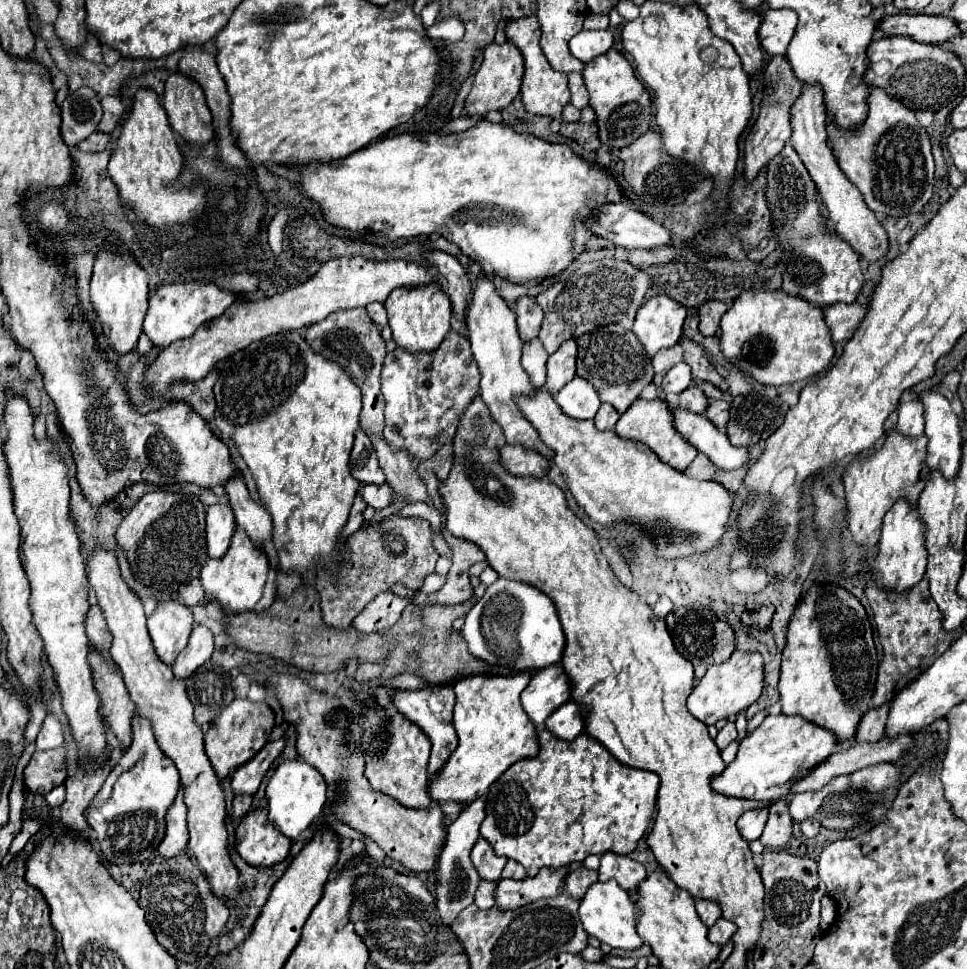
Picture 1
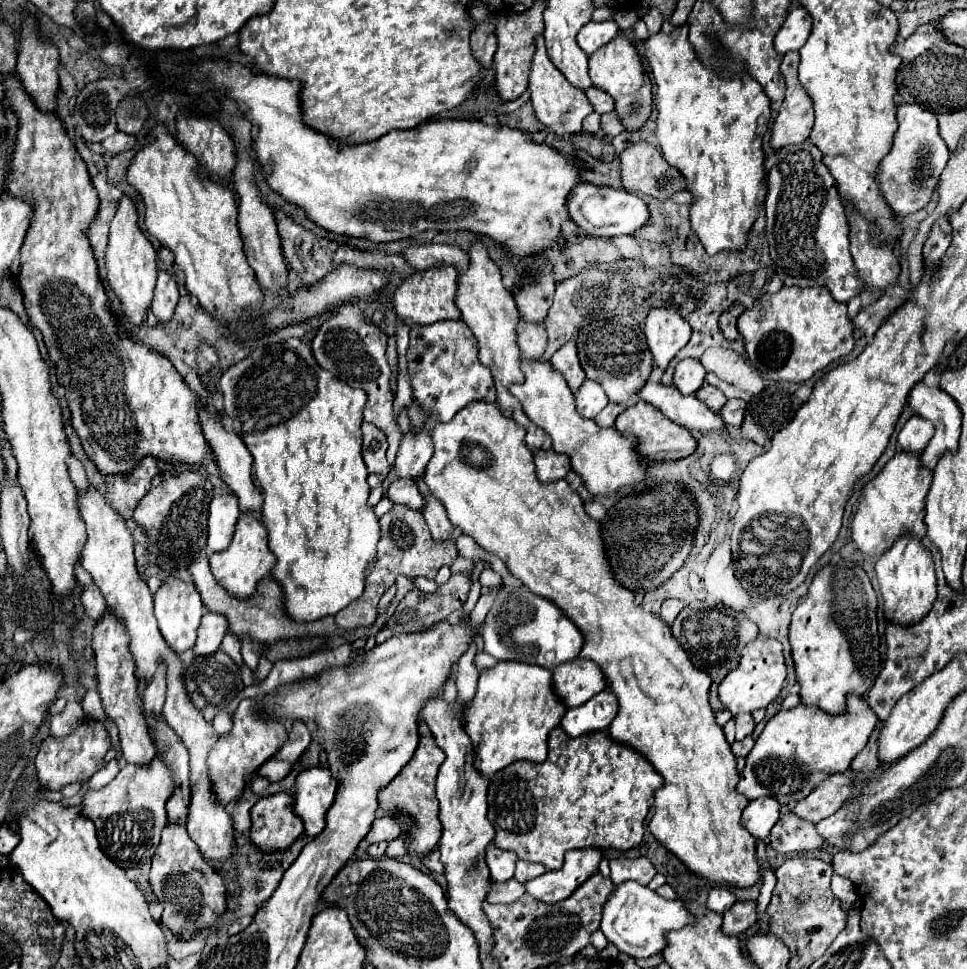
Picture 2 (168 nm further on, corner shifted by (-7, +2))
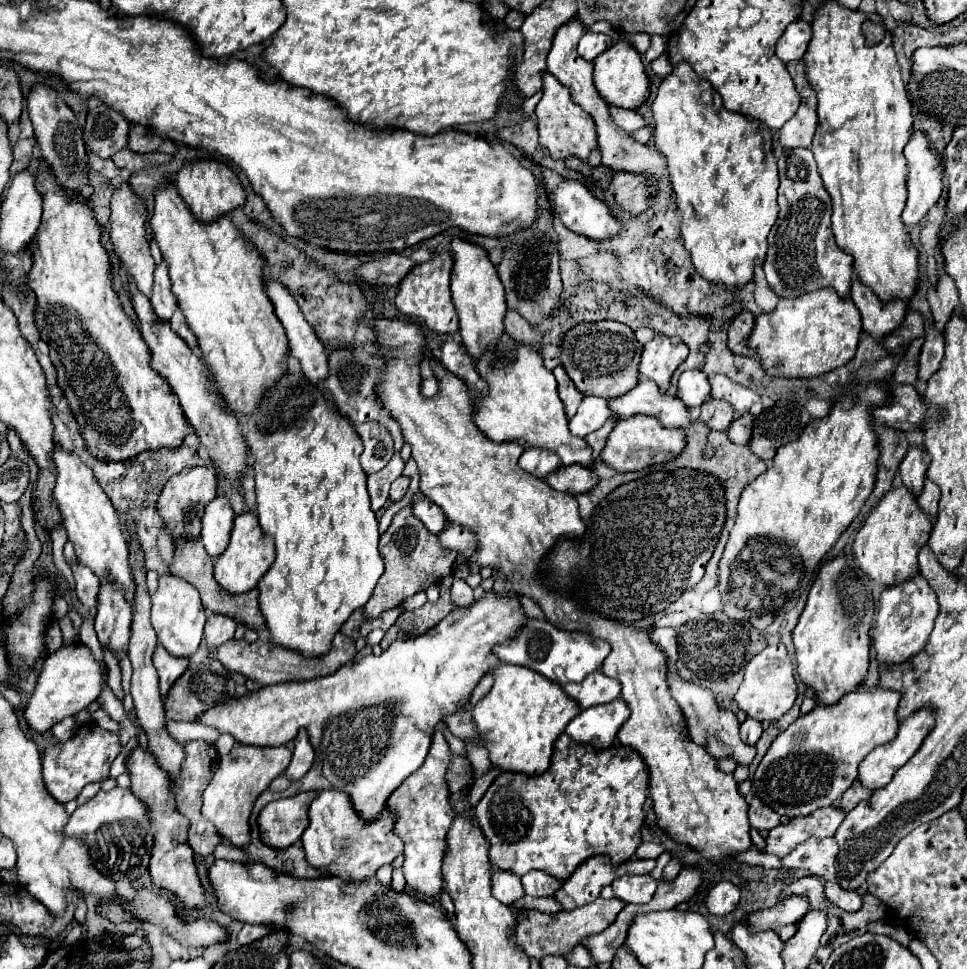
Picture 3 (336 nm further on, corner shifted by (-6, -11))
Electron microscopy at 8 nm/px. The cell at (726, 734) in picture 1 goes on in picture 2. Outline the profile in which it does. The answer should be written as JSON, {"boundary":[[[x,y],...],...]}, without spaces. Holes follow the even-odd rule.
{"boundary":[[[749,713],[737,715],[737,717],[735,717],[735,723],[737,723],[737,735],[735,735],[737,741],[741,741],[741,739],[747,737],[747,735],[751,735],[753,729],[755,729],[755,723],[753,723],[753,719],[751,719]]]}

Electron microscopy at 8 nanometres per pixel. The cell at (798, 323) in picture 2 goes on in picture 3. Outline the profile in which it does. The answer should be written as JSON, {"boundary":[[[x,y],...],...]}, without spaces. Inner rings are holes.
{"boundary":[[[824,288],[824,290],[808,292],[798,298],[780,298],[776,310],[768,314],[760,314],[756,318],[756,326],[748,344],[758,352],[762,368],[768,374],[786,376],[786,378],[816,378],[852,360],[860,332],[862,332],[862,322],[854,302],[850,298],[840,298],[832,288]]]}

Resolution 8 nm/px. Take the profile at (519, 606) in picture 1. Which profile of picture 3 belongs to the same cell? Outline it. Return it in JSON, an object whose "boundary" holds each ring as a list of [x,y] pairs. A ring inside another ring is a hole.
{"boundary":[[[528,620],[520,634],[510,644],[500,644],[494,648],[494,654],[506,664],[526,666],[530,670],[540,672],[548,680],[564,686],[570,682],[580,682],[588,674],[596,672],[604,658],[610,654],[610,644],[594,638],[586,632],[566,632],[550,624],[548,620]]]}

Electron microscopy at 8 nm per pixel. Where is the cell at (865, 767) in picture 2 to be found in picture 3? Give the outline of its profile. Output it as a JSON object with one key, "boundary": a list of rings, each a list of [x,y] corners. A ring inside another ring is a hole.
{"boundary":[[[854,782],[842,796],[840,800],[840,808],[844,808],[844,812],[850,812],[852,808],[856,808],[862,800],[866,800],[870,796],[870,790],[860,786],[860,782]]]}

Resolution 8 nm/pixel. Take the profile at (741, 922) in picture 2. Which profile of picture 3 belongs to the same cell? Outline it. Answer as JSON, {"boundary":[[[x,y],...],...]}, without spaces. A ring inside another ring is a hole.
{"boundary":[[[792,894],[792,896],[784,898],[780,904],[776,904],[774,908],[748,916],[746,922],[752,932],[760,932],[764,928],[770,930],[774,926],[780,928],[784,924],[798,924],[804,918],[804,914],[808,914],[808,912],[810,912],[808,898],[804,894]]]}

